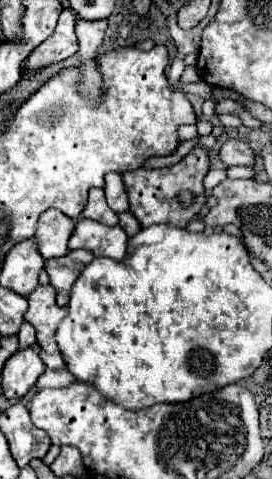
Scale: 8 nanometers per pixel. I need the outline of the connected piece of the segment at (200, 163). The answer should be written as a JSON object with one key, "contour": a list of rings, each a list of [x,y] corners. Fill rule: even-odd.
{"contour":[[[195,146],[187,156],[183,156],[177,164],[165,166],[165,168],[139,168],[133,172],[125,172],[123,184],[129,194],[129,210],[133,216],[141,222],[143,228],[149,228],[151,224],[173,224],[185,228],[195,216],[199,216],[203,204],[205,204],[205,188],[203,188],[203,178],[209,172],[211,160],[209,160],[209,150]],[[191,190],[197,194],[197,200],[191,208],[181,208],[179,204],[179,194]]]}

